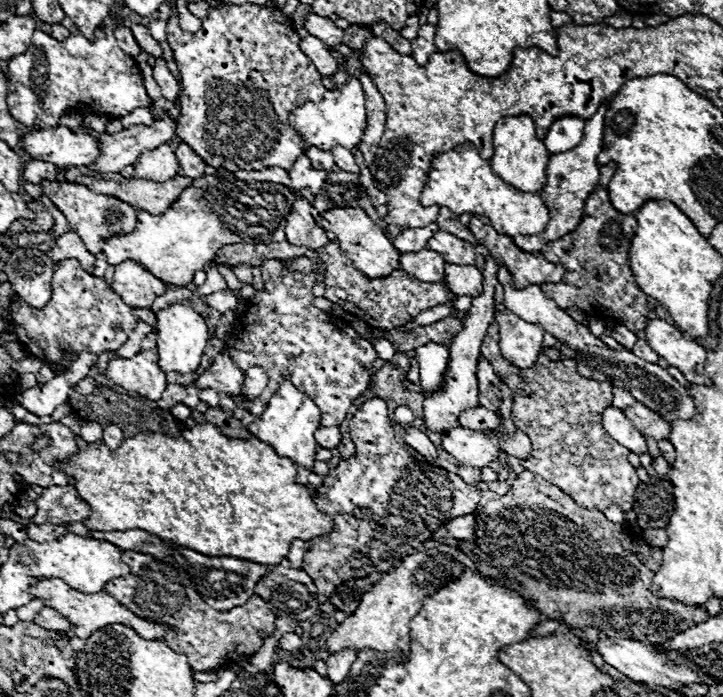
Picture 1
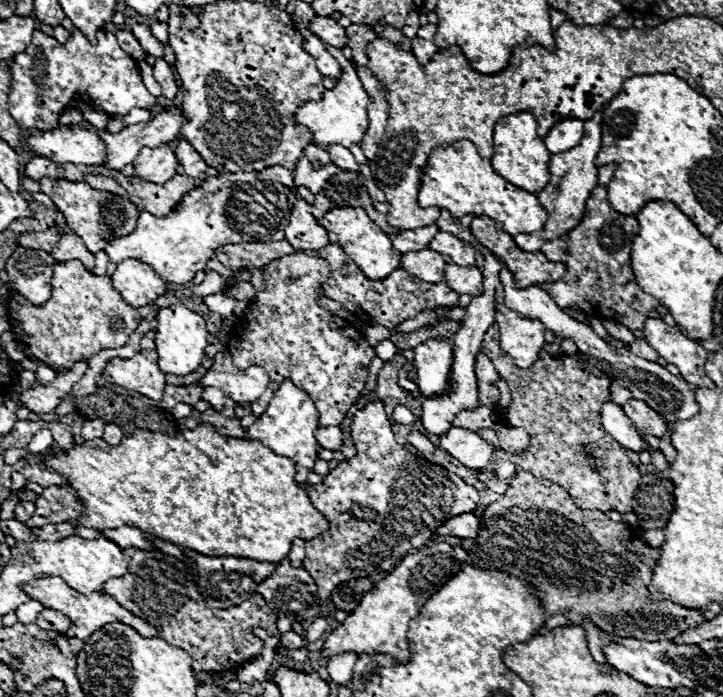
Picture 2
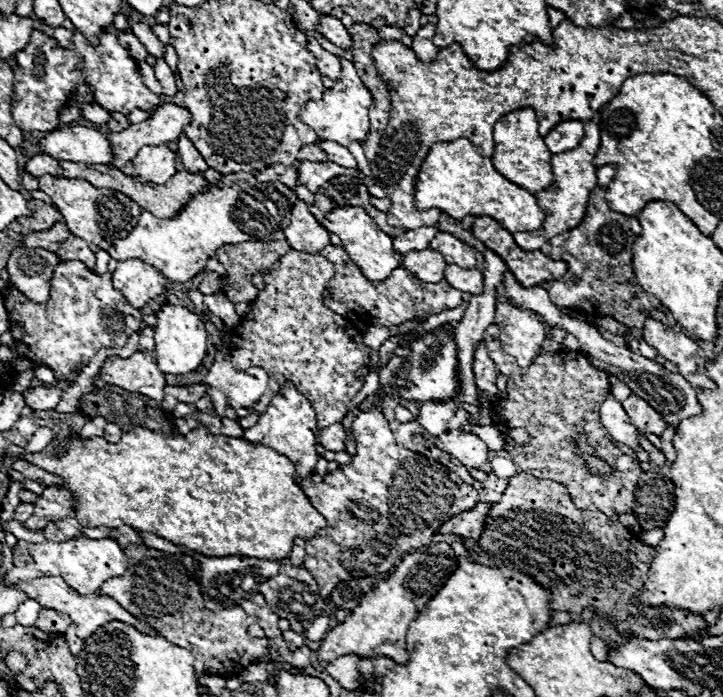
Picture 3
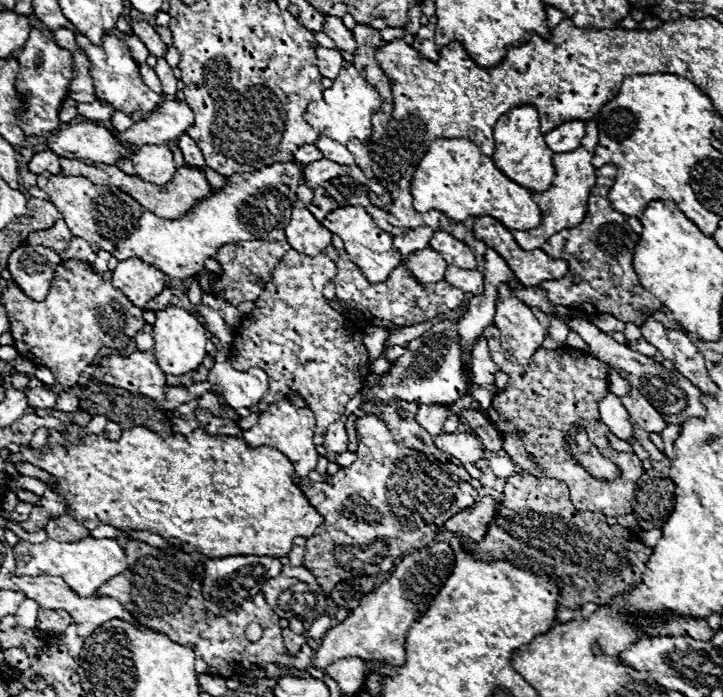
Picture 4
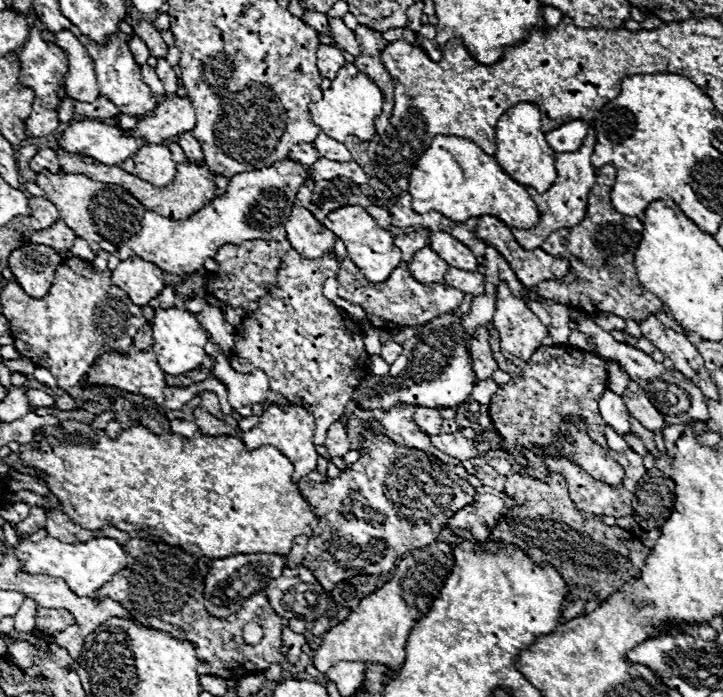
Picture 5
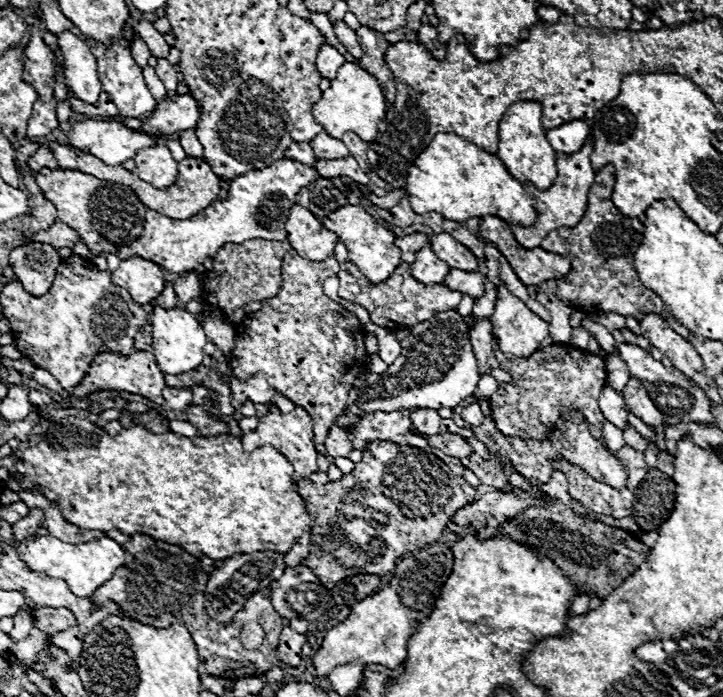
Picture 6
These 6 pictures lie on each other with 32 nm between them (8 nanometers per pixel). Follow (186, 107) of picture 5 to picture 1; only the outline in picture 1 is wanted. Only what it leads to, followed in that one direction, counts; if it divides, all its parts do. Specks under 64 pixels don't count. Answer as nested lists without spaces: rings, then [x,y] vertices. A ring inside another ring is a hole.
[[[164,114],[154,120],[152,126],[136,124],[130,128],[124,128],[116,134],[98,134],[102,156],[96,164],[88,164],[88,168],[98,172],[120,172],[124,166],[134,164],[136,158],[142,154],[142,150],[152,150],[172,138],[176,138],[178,118],[172,118],[170,114]]]

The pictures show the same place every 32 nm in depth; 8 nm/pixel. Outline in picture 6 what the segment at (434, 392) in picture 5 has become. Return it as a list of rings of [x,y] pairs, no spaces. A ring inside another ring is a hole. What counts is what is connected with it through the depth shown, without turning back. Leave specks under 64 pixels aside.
[[[456,310],[440,312],[440,316],[432,316],[432,320],[424,320],[424,324],[414,324],[408,328],[410,334],[400,340],[402,354],[388,366],[384,374],[364,372],[356,376],[352,392],[354,410],[344,410],[332,424],[352,430],[362,416],[372,412],[394,412],[394,410],[414,410],[414,408],[454,408],[466,396],[470,396],[478,384],[478,364],[474,356],[474,348],[470,344],[470,328],[466,318]]]

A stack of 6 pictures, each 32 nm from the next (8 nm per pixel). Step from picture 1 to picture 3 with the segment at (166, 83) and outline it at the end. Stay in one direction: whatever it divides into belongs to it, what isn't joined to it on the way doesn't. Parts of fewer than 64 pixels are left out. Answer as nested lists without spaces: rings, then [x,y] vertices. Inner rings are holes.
[[[164,58],[156,60],[154,74],[156,74],[158,82],[162,84],[162,94],[164,94],[164,96],[174,96],[174,94],[178,92],[178,88],[176,88],[176,74],[174,74],[174,70],[166,64]]]

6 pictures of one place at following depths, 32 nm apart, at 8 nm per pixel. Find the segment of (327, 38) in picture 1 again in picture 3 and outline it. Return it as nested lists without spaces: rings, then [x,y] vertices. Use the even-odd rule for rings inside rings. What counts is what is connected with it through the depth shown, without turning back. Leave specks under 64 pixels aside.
[[[322,16],[318,32],[324,34],[330,42],[334,42],[338,48],[342,48],[342,50],[352,50],[352,36],[348,34],[346,26],[344,26],[338,18]]]

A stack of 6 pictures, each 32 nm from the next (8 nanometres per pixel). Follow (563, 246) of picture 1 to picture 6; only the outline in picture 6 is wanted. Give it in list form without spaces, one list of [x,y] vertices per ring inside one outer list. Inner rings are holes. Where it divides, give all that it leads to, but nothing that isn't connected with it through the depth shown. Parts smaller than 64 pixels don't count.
[[[604,166],[596,172],[596,184],[588,194],[588,208],[584,220],[576,228],[560,228],[550,232],[542,240],[542,248],[556,254],[568,254],[572,258],[572,270],[560,280],[548,280],[540,284],[546,294],[556,294],[562,300],[572,302],[580,310],[592,308],[602,312],[616,312],[622,316],[634,316],[642,320],[648,312],[662,314],[664,302],[652,290],[640,284],[634,270],[634,252],[642,244],[644,224],[638,218],[628,218],[612,204],[614,192],[614,168]]]

